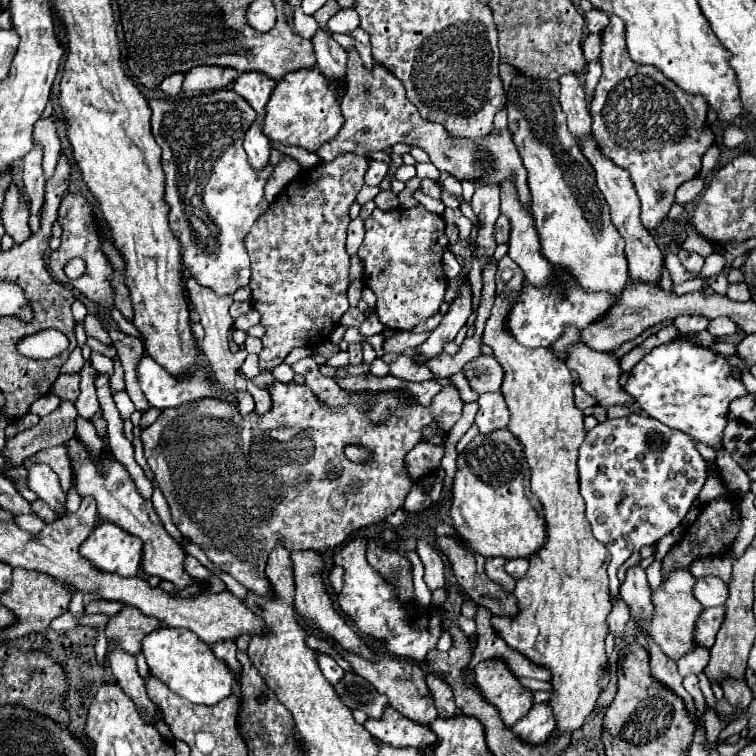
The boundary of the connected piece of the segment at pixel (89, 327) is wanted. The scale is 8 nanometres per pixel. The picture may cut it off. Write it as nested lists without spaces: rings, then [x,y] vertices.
[[[90,314],[86,316],[86,320],[84,320],[84,330],[86,330],[86,336],[96,338],[96,340],[100,340],[102,344],[110,344],[108,332],[102,328],[102,324],[98,322],[96,316],[90,316]]]

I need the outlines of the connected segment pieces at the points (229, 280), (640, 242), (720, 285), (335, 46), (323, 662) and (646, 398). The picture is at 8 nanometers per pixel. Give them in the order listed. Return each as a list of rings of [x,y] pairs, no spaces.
[[[216,90],[194,98],[152,98],[152,132],[162,148],[162,166],[166,174],[166,202],[170,206],[170,228],[184,246],[184,266],[202,284],[216,294],[234,294],[250,280],[250,260],[242,238],[250,226],[268,210],[264,186],[272,166],[262,172],[250,168],[242,140],[246,130],[256,122],[256,110],[234,90]]]
[[[586,140],[582,144],[582,152],[588,158],[588,162],[594,166],[596,182],[598,182],[598,188],[600,188],[600,192],[604,194],[604,198],[606,198],[606,202],[610,206],[612,222],[618,228],[618,232],[622,234],[622,238],[626,240],[626,258],[628,258],[630,278],[634,282],[646,282],[650,286],[658,286],[660,278],[662,278],[662,270],[664,270],[664,256],[662,256],[660,248],[656,246],[654,238],[650,236],[650,232],[640,222],[640,202],[638,202],[638,196],[636,196],[636,190],[634,190],[634,186],[630,182],[628,172],[614,166],[614,162],[610,162],[606,156],[602,156],[596,142]]]
[[[719,273],[711,276],[707,280],[707,284],[712,287],[715,293],[725,294],[729,283],[727,278],[722,273]]]
[[[324,28],[318,30],[312,42],[314,42],[318,70],[330,80],[344,82],[346,80],[346,60],[348,60],[346,50]]]
[[[316,652],[316,660],[318,660],[318,666],[322,670],[322,674],[326,676],[326,680],[330,684],[336,684],[342,676],[344,676],[344,670],[336,664],[336,660],[328,654],[322,654],[322,652]]]
[[[672,340],[652,348],[634,366],[624,390],[634,396],[634,400],[648,416],[658,418],[666,426],[676,428],[698,442],[720,446],[728,404],[734,398],[748,394],[742,382],[732,378],[730,372],[732,366],[726,364],[724,356],[688,340]]]

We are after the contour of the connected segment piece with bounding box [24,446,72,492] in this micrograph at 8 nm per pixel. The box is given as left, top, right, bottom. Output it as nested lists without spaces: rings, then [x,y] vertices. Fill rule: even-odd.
[[[54,446],[54,448],[46,448],[46,450],[40,450],[38,454],[32,454],[30,458],[24,460],[24,466],[32,466],[34,462],[44,462],[48,464],[60,478],[60,486],[64,492],[70,490],[70,482],[72,482],[72,468],[70,468],[70,462],[68,462],[68,456],[66,456],[66,446]]]

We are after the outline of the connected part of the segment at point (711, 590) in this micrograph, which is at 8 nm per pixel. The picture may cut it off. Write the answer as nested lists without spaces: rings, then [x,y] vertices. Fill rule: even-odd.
[[[714,576],[702,578],[696,582],[694,586],[694,596],[696,600],[704,606],[704,608],[712,608],[712,606],[720,606],[726,602],[728,598],[728,586]]]

